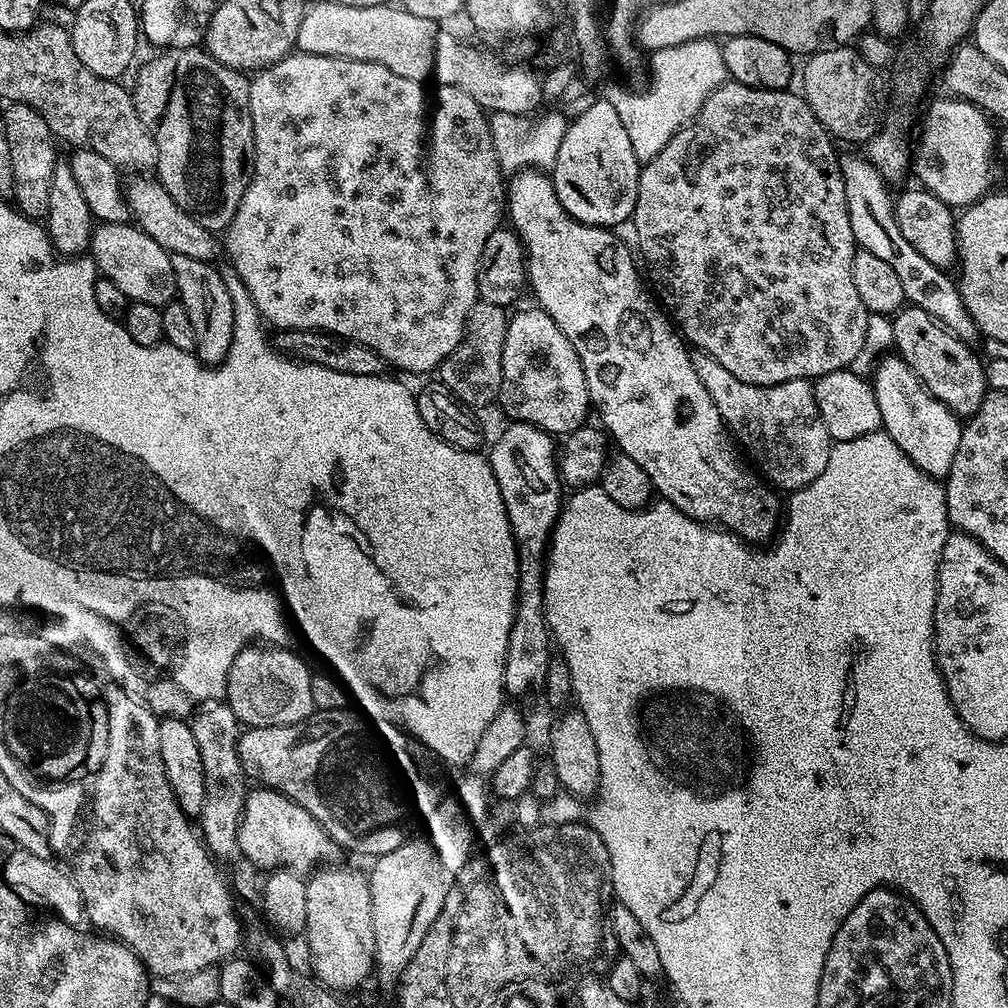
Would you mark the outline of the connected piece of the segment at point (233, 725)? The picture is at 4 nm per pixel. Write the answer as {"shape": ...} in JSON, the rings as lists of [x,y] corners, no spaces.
{"shape":[[[227,699],[202,702],[194,709],[190,723],[194,730],[194,739],[198,742],[202,771],[206,774],[206,802],[202,802],[198,832],[205,848],[213,857],[221,861],[228,860],[232,855],[235,857],[240,850],[238,826],[250,791],[249,778],[242,770],[242,762],[238,758],[242,725],[234,710],[230,710]]]}

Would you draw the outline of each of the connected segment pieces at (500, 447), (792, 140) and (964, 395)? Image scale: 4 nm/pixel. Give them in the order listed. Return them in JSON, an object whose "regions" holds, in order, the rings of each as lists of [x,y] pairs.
{"regions":[[[[512,422],[509,428],[492,444],[492,452],[487,453],[488,465],[494,470],[498,490],[502,490],[502,502],[506,506],[508,521],[512,527],[512,537],[516,540],[516,555],[520,558],[520,577],[516,591],[516,613],[510,626],[510,638],[504,659],[504,690],[509,697],[524,696],[527,692],[543,689],[547,664],[554,655],[550,647],[550,629],[544,613],[544,569],[552,531],[560,516],[560,509],[566,500],[566,488],[560,478],[560,468],[556,465],[558,444],[552,433],[544,432],[533,424]]],[[[729,79],[719,84],[710,98],[702,102],[702,110],[698,110],[694,119],[680,128],[678,134],[674,134],[674,138],[662,146],[659,154],[641,167],[638,198],[632,211],[630,228],[636,231],[635,247],[638,252],[640,247],[640,252],[648,263],[647,279],[650,284],[652,279],[651,287],[681,337],[693,349],[714,358],[722,370],[730,370],[730,374],[734,374],[734,378],[741,382],[750,382],[754,386],[774,386],[791,380],[811,381],[822,374],[855,365],[856,359],[864,352],[870,313],[866,306],[862,306],[862,298],[858,298],[858,289],[854,287],[852,270],[854,254],[858,249],[854,230],[850,230],[846,186],[835,146],[837,147],[828,129],[822,122],[818,122],[814,110],[810,110],[803,95],[796,93],[795,96],[792,90],[779,92],[742,86],[736,80]]],[[[905,306],[891,317],[891,322],[895,351],[924,383],[928,393],[938,398],[938,402],[945,404],[955,416],[967,418],[975,414],[990,389],[984,373],[985,361],[972,353],[973,345],[950,334],[921,308]]]]}

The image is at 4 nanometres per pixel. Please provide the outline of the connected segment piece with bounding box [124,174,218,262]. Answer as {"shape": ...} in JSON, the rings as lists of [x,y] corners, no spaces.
{"shape":[[[136,174],[131,177],[132,181],[127,181],[124,189],[124,199],[128,201],[128,210],[131,219],[148,235],[154,238],[154,242],[158,242],[158,246],[162,246],[172,256],[185,256],[186,258],[198,258],[209,262],[215,261],[216,244],[218,248],[217,237],[206,226],[202,226],[198,222],[194,222],[194,218],[190,218],[190,214],[186,214],[186,210],[182,210],[178,206],[178,202],[174,202],[174,198],[170,198],[168,191],[160,185],[159,179],[151,178],[144,174]]]}

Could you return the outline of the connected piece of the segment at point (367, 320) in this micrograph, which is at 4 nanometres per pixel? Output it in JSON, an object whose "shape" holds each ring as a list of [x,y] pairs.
{"shape":[[[296,50],[281,58],[276,64],[260,69],[259,72],[251,77],[250,118],[252,119],[252,129],[254,130],[254,142],[252,143],[248,185],[242,194],[242,202],[238,202],[238,210],[234,214],[234,218],[228,223],[226,235],[223,237],[225,240],[222,240],[222,244],[223,247],[224,244],[228,247],[228,260],[232,263],[233,270],[236,271],[235,279],[244,284],[244,288],[250,294],[253,306],[260,311],[261,317],[271,327],[273,324],[273,329],[303,328],[305,330],[330,332],[334,336],[350,338],[354,342],[362,342],[366,346],[370,346],[370,350],[374,350],[383,358],[385,365],[392,367],[393,364],[394,367],[401,368],[404,372],[435,373],[445,358],[462,342],[466,318],[470,314],[470,310],[478,303],[476,295],[478,290],[478,258],[482,258],[482,246],[486,246],[486,238],[490,238],[490,234],[494,234],[494,230],[501,227],[502,221],[506,216],[506,177],[499,170],[498,158],[494,152],[494,142],[491,140],[489,117],[484,109],[478,106],[478,102],[474,102],[474,98],[470,98],[470,94],[466,94],[466,90],[458,90],[445,84],[436,87],[425,87],[419,80],[402,78],[398,74],[386,70],[386,66],[347,60],[337,56],[306,54]]]}

